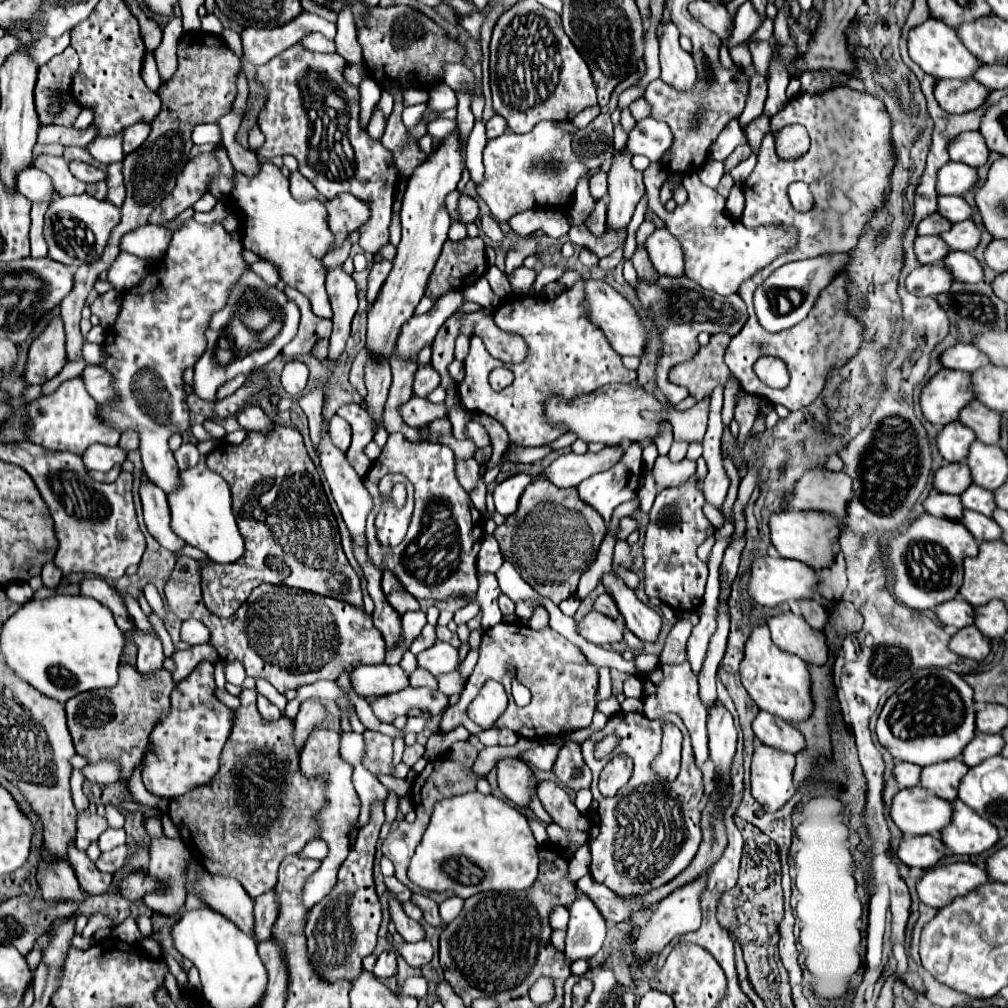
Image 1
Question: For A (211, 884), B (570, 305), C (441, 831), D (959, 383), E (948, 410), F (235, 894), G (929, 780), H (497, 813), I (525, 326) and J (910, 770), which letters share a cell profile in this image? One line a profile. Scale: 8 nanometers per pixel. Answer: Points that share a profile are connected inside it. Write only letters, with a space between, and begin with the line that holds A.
A F
B I
C H
D E
G
J

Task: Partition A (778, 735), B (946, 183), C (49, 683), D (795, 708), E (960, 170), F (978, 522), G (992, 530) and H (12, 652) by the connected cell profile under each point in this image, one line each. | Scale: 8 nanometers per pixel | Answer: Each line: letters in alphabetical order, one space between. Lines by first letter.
A
B E
C H
D
F G

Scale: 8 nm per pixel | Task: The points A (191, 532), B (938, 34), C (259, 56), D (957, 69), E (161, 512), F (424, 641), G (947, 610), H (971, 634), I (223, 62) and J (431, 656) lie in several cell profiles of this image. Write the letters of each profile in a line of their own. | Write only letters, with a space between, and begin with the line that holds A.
A
B D
C
E
F
G
H
I
J

